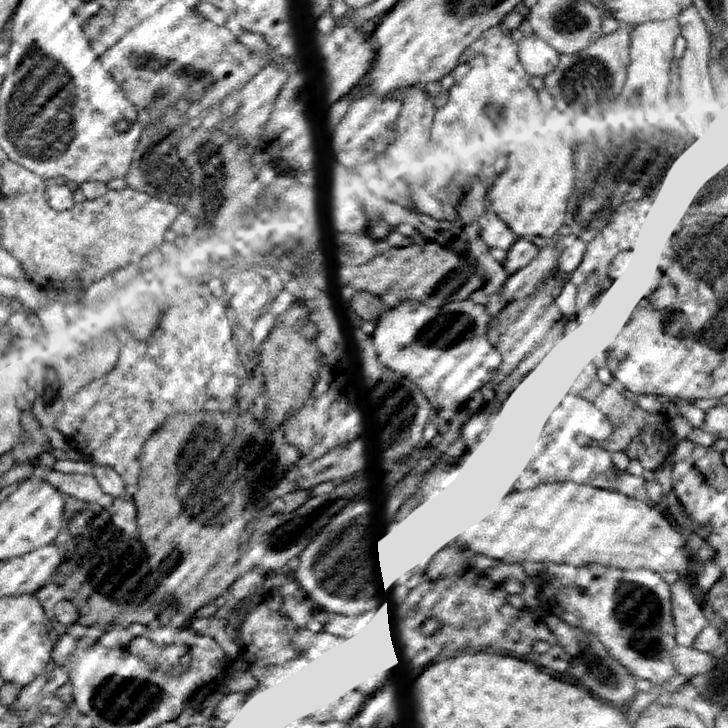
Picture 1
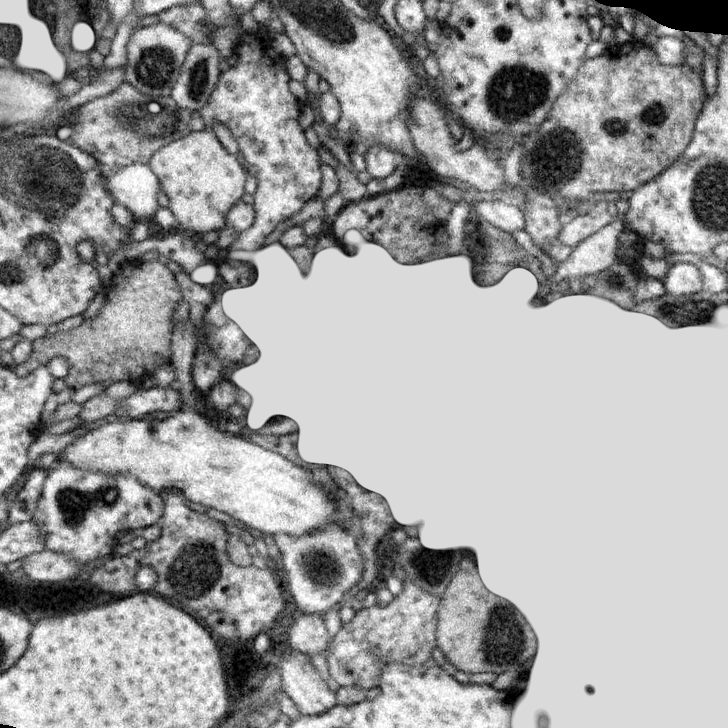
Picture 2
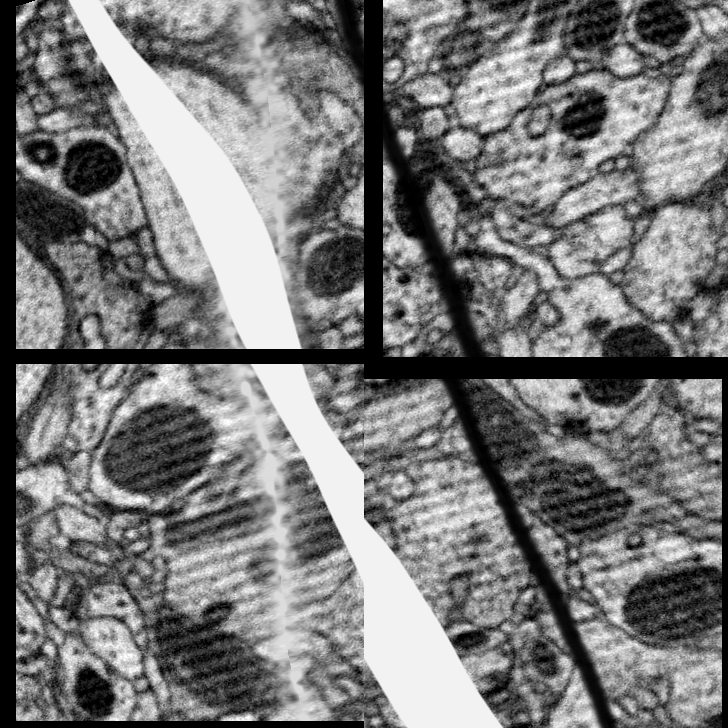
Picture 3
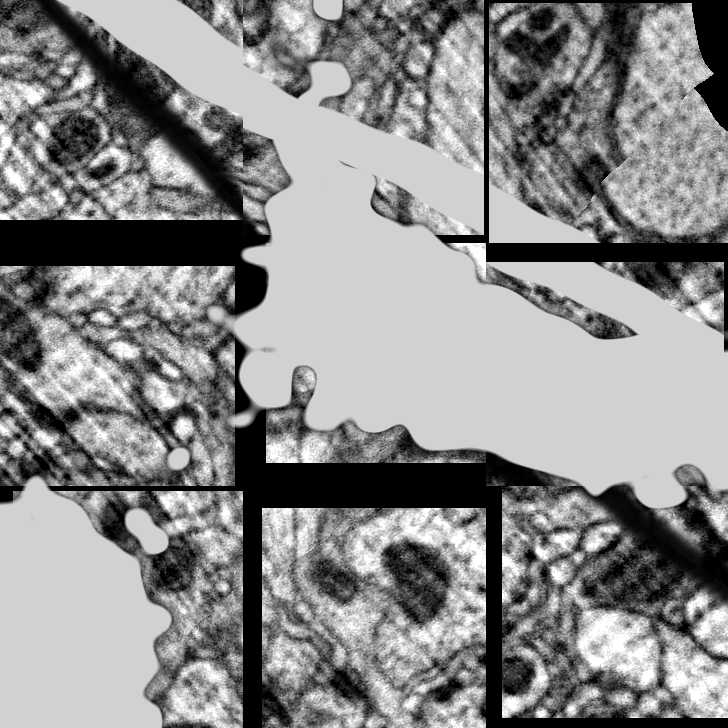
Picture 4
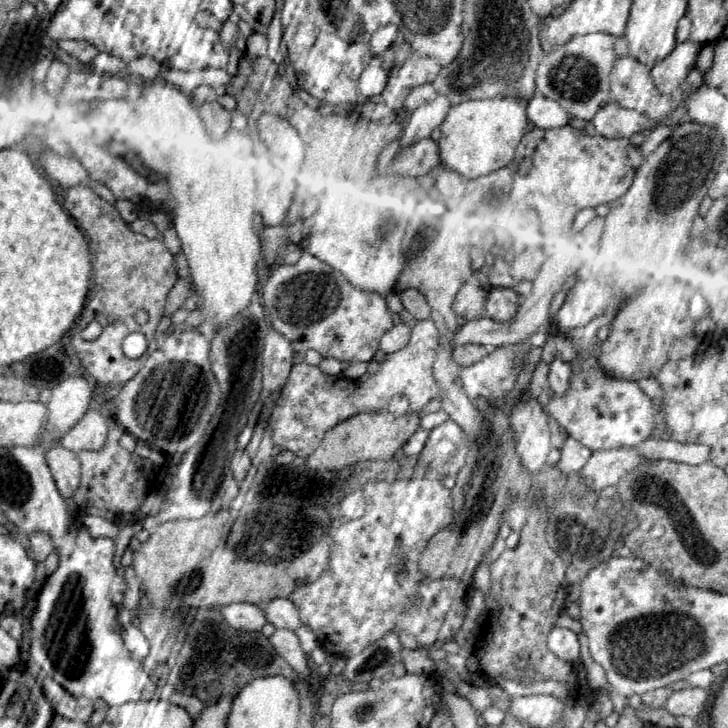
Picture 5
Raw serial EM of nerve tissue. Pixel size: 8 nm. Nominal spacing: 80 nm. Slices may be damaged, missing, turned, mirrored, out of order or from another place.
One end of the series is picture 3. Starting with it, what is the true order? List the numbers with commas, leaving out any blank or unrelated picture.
3, 1, 5, 4, 2

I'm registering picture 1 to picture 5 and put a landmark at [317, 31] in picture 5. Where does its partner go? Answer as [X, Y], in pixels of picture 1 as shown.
[688, 362]

